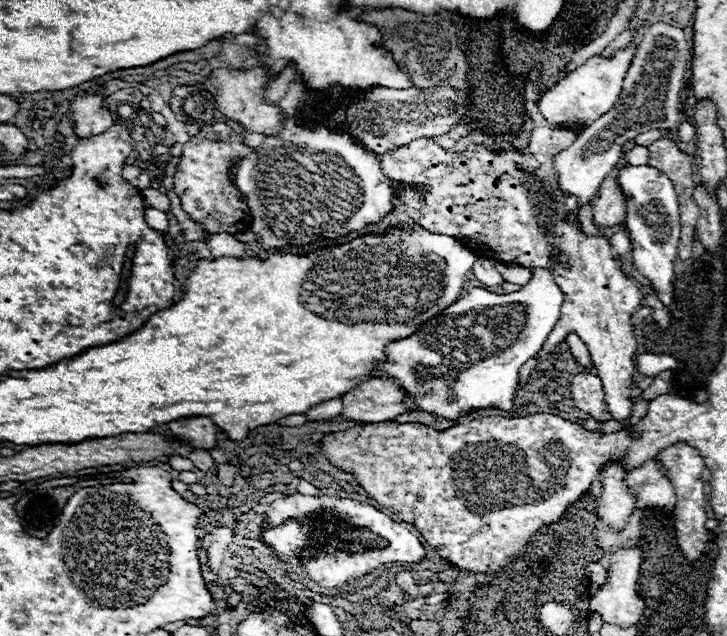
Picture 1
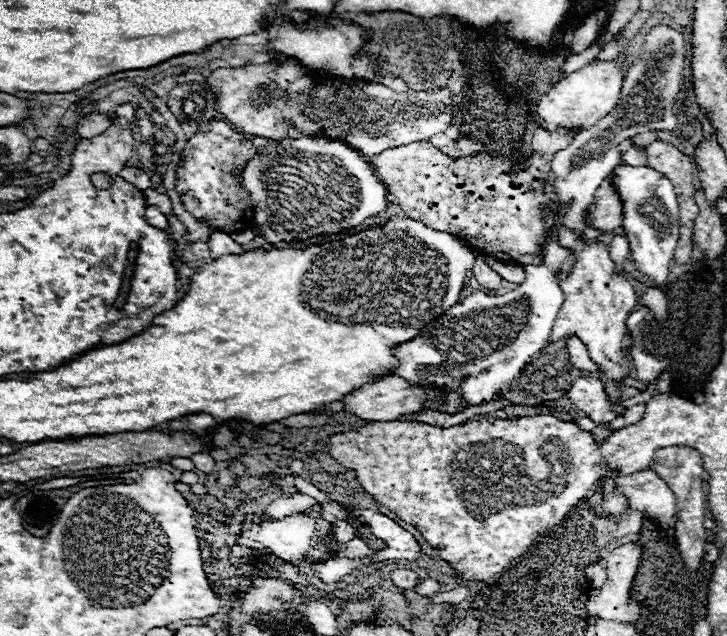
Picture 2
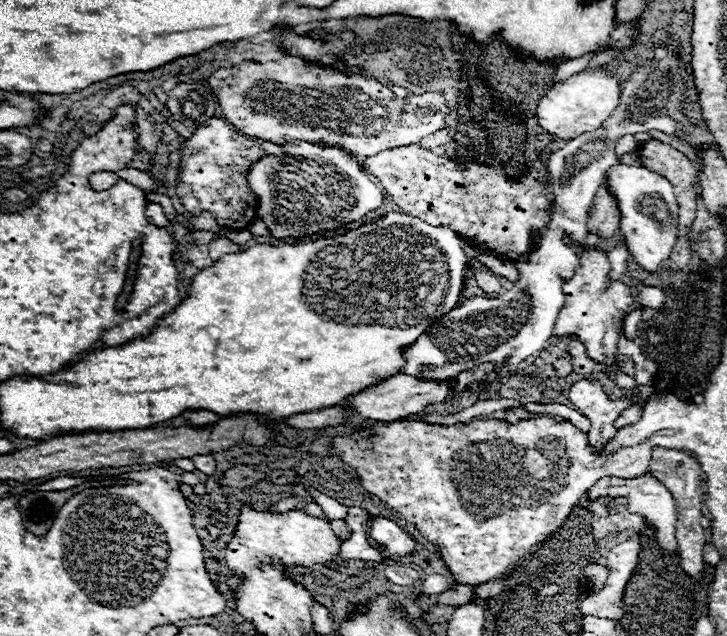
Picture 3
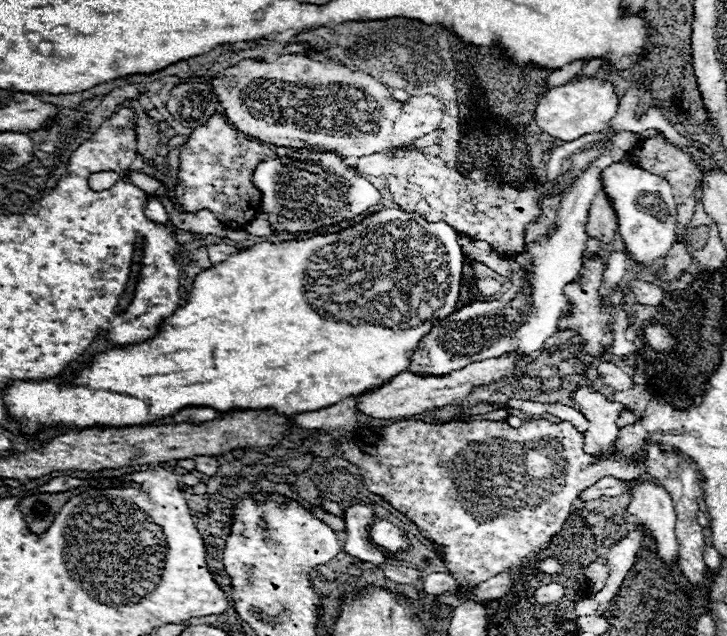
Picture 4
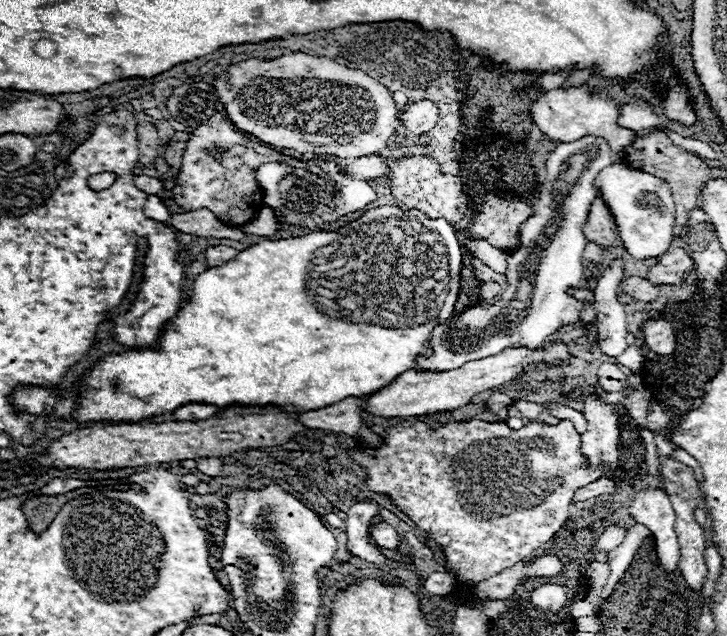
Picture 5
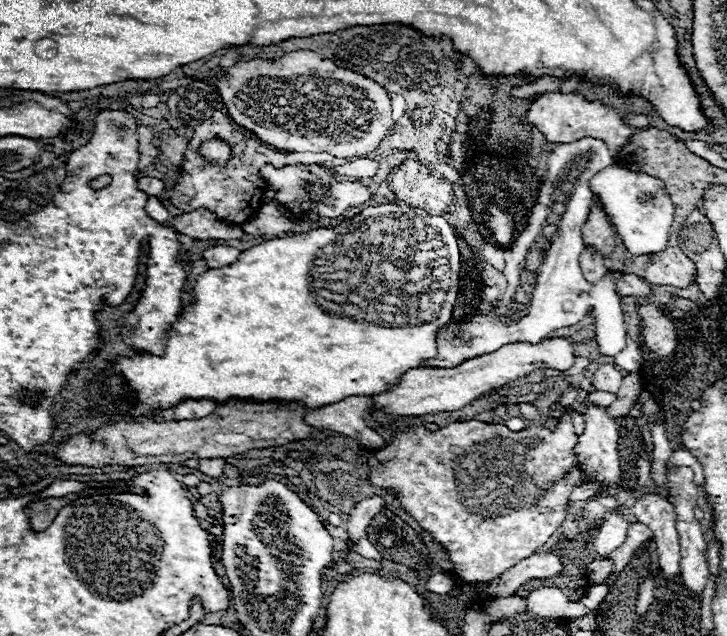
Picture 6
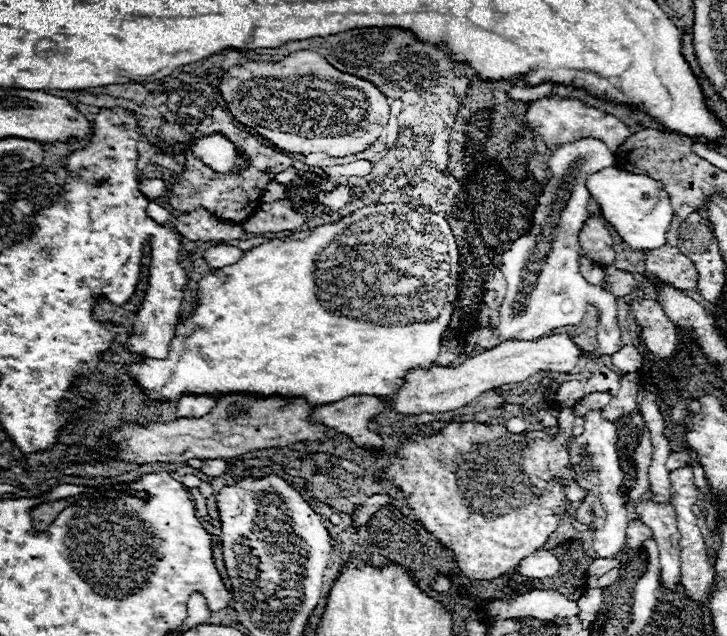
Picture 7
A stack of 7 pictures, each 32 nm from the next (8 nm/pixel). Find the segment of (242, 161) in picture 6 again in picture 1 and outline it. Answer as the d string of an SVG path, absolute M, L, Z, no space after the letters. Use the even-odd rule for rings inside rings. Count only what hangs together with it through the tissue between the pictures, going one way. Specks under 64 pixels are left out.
M218 122L212 126L204 126L198 136L184 144L180 164L174 178L174 192L182 202L182 210L194 220L204 226L206 242L212 234L228 232L238 234L250 230L250 212L242 202L240 194L232 186L228 178L228 166L236 158L244 158L252 152L252 148L240 144L240 134L230 130L226 124Z

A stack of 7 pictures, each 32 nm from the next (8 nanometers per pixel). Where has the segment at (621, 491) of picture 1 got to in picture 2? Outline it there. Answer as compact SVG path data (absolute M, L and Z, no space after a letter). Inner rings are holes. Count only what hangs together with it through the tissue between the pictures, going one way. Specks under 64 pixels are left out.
M614 472L608 474L606 484L604 484L604 492L602 492L600 508L602 508L604 516L608 516L608 518L620 518L624 512L630 510L628 496L624 496L622 492L614 492L616 478L618 478L618 474L614 474Z

